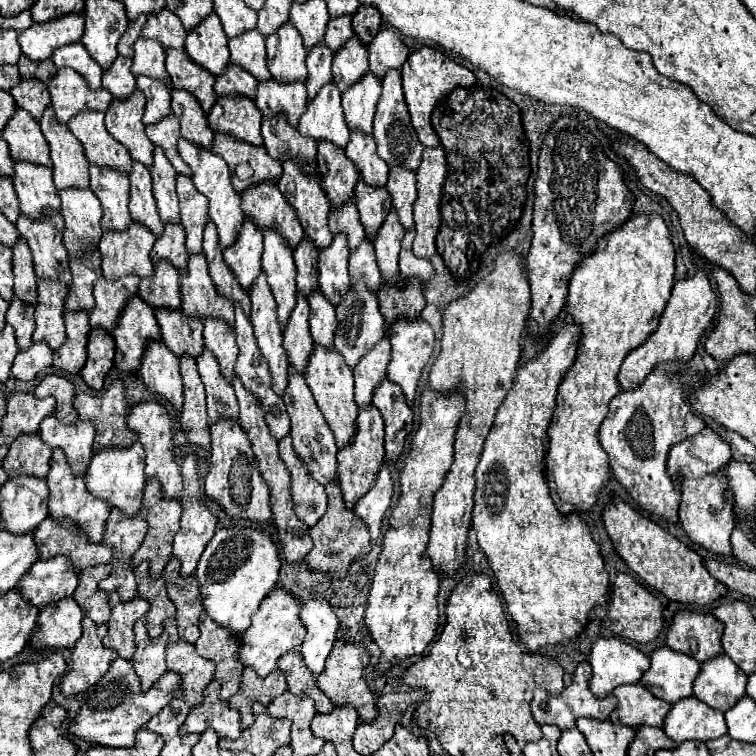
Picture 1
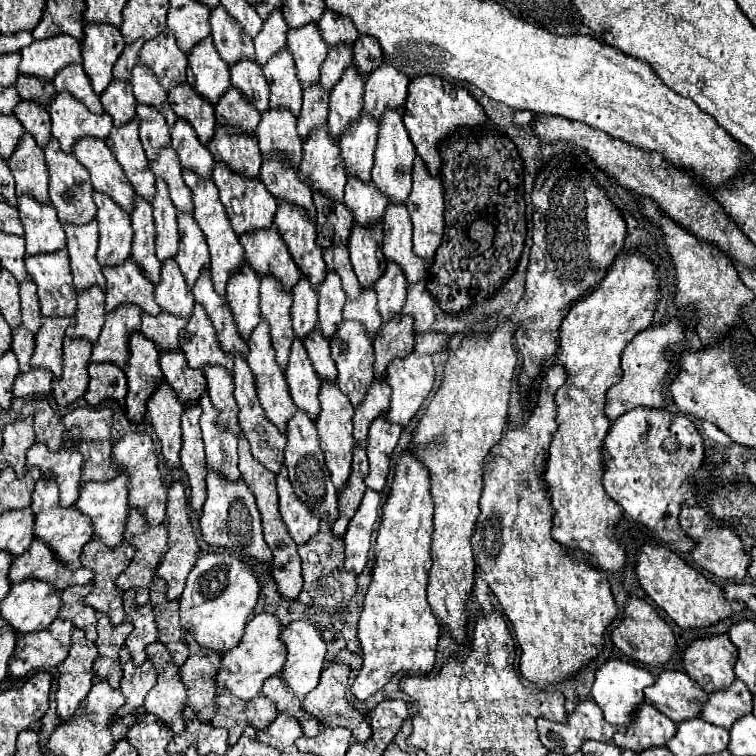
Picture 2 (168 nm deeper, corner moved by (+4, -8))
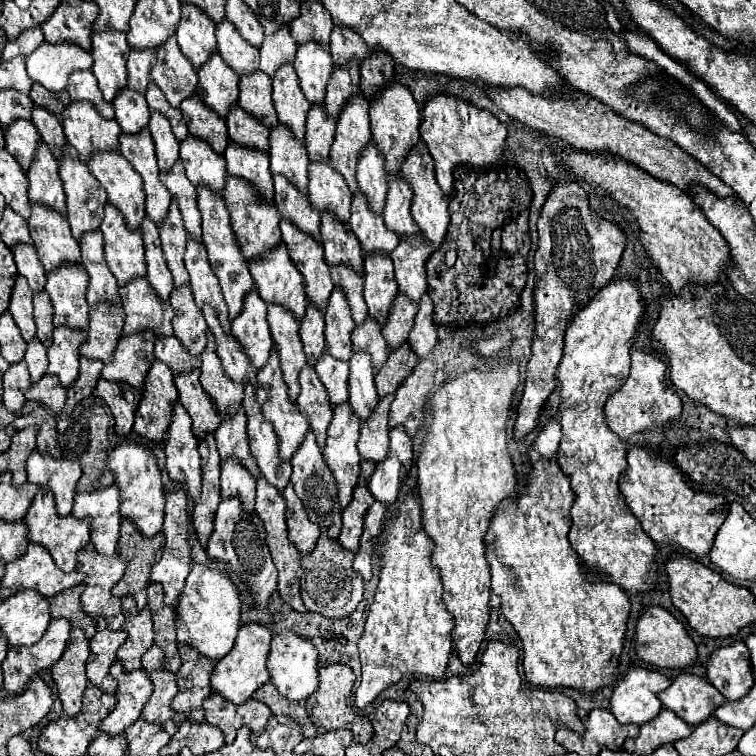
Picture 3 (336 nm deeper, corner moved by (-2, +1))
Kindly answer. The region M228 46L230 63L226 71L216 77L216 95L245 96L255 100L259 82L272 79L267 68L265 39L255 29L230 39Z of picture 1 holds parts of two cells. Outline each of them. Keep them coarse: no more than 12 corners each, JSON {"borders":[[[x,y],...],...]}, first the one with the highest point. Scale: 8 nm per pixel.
{"borders":[[[258,29],[230,39],[231,64],[259,82],[272,79]],[[237,64],[217,76],[218,97],[256,99],[259,81]]]}

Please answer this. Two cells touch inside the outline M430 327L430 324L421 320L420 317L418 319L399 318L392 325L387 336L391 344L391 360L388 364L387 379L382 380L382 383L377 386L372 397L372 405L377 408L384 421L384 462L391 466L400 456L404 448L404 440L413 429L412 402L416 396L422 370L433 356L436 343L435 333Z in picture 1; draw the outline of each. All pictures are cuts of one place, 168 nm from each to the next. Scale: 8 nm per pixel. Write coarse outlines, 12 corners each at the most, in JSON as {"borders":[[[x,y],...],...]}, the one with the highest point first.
{"borders":[[[399,318],[387,336],[387,380],[412,407],[434,353],[430,324]],[[398,384],[377,386],[384,462],[392,466],[412,432],[412,409]]]}

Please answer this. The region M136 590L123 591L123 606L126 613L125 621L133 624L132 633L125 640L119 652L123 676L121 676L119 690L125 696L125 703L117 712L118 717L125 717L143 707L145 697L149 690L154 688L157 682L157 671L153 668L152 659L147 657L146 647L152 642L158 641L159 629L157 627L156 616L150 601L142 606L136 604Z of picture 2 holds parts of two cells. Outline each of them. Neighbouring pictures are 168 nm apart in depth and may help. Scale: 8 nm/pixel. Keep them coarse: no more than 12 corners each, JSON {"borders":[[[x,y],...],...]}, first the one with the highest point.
{"borders":[[[136,590],[123,591],[125,621],[133,624],[124,642],[133,664],[142,665],[146,647],[158,641],[150,601],[136,604]],[[124,645],[119,656],[123,670],[119,690],[125,703],[117,716],[143,707],[157,682],[149,658],[134,665]]]}

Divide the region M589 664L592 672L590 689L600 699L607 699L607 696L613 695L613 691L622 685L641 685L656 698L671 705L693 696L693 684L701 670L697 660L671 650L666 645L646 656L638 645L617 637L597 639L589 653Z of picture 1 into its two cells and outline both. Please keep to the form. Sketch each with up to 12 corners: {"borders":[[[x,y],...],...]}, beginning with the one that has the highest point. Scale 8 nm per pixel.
{"borders":[[[600,637],[589,653],[590,689],[607,699],[639,685],[650,658],[639,646]],[[666,645],[639,685],[671,705],[693,696],[697,660]]]}

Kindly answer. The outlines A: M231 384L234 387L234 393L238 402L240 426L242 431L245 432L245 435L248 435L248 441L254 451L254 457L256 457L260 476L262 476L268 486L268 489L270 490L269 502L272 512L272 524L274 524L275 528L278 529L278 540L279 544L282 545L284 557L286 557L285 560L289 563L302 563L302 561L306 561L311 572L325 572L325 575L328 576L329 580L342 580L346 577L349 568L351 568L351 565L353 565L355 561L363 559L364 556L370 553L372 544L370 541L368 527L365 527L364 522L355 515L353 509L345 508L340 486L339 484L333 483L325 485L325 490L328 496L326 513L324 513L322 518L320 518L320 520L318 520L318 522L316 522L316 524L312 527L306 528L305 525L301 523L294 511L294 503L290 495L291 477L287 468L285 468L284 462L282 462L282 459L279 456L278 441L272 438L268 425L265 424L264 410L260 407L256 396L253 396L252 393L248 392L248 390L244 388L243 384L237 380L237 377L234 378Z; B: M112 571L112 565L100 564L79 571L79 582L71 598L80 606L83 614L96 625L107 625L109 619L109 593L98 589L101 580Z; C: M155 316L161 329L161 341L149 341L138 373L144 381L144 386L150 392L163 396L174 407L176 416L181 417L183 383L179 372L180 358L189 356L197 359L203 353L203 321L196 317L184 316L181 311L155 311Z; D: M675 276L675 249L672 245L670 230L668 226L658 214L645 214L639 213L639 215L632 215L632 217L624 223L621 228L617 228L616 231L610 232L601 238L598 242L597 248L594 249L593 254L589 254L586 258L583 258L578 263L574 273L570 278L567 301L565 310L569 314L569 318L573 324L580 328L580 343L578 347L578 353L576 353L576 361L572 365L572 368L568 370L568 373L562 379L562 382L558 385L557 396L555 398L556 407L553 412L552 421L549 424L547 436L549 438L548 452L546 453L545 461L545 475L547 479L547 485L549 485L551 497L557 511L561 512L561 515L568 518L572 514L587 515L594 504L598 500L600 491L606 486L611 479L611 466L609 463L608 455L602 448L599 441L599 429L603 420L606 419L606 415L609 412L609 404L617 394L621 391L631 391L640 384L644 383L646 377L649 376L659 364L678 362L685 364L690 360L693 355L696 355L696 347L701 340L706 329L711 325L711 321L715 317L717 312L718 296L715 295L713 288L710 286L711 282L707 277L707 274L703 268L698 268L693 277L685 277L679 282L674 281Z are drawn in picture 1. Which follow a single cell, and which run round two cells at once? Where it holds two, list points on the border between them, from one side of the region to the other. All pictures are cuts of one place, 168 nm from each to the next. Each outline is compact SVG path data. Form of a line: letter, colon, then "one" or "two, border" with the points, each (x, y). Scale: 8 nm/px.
A: two, border (307, 528), (307, 534), (312, 540), (312, 547), (304, 557), (305, 560)
B: one
C: two, border (160, 341), (170, 350), (179, 359)
D: two, border (675, 282), (655, 329), (641, 343), (634, 347), (621, 362), (616, 375), (621, 390)

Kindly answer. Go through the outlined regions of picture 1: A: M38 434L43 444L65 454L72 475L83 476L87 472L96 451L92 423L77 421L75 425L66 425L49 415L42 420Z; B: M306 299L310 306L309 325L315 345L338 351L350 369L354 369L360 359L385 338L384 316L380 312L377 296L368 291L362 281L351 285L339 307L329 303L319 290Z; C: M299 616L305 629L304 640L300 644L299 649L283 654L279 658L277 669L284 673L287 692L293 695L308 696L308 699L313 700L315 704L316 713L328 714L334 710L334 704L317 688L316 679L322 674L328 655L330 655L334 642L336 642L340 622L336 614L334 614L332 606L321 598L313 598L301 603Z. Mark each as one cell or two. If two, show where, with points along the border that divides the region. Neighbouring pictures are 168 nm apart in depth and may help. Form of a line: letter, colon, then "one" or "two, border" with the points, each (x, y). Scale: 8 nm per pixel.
A: one
B: two, border (335, 307), (335, 328), (335, 348)
C: two, border (299, 649), (298, 653), (303, 660), (304, 666), (316, 677)

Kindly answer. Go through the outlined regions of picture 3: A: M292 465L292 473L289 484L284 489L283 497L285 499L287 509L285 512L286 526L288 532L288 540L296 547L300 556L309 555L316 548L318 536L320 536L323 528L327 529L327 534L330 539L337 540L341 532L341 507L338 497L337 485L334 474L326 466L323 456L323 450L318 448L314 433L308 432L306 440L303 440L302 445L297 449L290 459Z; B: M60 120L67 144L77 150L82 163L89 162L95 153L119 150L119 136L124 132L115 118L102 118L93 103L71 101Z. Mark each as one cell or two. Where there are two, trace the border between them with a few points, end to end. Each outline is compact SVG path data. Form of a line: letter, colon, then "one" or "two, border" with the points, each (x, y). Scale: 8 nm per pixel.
A: two, border (289, 484), (293, 487), (307, 517), (322, 528)
B: one

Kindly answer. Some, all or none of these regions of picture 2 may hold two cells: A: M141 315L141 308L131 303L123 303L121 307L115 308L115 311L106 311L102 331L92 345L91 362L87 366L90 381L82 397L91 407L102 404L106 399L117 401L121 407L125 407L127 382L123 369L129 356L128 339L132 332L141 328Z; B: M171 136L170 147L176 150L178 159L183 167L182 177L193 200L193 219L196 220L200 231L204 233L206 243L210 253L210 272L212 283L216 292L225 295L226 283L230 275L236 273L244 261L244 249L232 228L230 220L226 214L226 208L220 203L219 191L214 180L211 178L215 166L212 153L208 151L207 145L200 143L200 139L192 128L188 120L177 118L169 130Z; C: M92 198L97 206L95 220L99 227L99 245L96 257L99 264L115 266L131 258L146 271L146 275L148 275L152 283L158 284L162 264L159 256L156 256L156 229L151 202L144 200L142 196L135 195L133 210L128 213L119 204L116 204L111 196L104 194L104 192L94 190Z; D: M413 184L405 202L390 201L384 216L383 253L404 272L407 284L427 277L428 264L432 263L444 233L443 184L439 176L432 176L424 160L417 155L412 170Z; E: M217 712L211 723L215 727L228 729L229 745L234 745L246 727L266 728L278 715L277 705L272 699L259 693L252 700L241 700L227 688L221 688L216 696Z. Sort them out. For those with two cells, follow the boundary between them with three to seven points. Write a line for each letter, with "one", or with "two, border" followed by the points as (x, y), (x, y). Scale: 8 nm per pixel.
A: two, border (91, 361), (112, 361), (123, 368)
B: two, border (183, 168), (187, 167), (203, 178), (210, 178)
C: two, border (130, 213), (132, 229), (130, 257)
D: two, border (405, 202), (412, 227), (412, 250), (428, 263)
E: one

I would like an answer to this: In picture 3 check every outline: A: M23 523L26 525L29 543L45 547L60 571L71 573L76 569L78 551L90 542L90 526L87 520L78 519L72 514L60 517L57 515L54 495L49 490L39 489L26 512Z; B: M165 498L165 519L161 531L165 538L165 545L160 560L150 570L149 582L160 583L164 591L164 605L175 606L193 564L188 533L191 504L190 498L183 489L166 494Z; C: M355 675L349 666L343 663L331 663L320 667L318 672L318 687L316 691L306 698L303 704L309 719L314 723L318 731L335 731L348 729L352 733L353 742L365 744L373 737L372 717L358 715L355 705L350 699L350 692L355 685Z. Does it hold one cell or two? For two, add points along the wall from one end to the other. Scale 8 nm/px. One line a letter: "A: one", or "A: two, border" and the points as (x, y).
A: one
B: one
C: one

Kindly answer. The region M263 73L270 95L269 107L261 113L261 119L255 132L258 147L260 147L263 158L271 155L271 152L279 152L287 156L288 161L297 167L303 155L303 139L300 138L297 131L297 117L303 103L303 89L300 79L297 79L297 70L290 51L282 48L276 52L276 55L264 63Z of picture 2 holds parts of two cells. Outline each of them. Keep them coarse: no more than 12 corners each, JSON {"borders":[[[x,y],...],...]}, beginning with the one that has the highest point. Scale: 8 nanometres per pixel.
{"borders":[[[290,51],[264,63],[269,107],[298,117],[303,89]],[[268,107],[255,132],[263,158],[297,167],[303,139],[289,108]]]}

